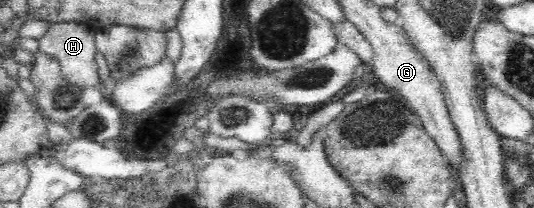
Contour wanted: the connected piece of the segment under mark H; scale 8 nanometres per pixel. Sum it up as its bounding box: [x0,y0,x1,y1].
[39,22,100,89]

